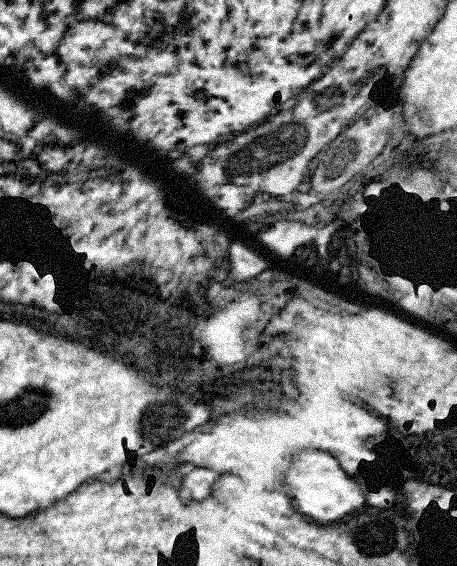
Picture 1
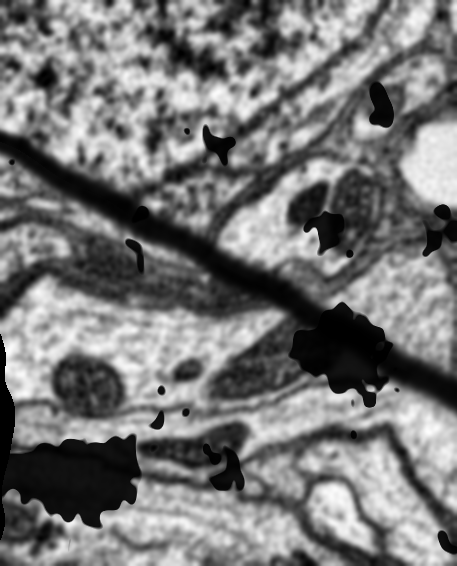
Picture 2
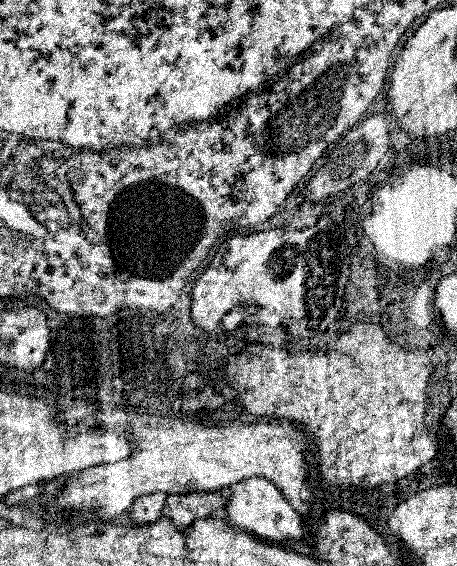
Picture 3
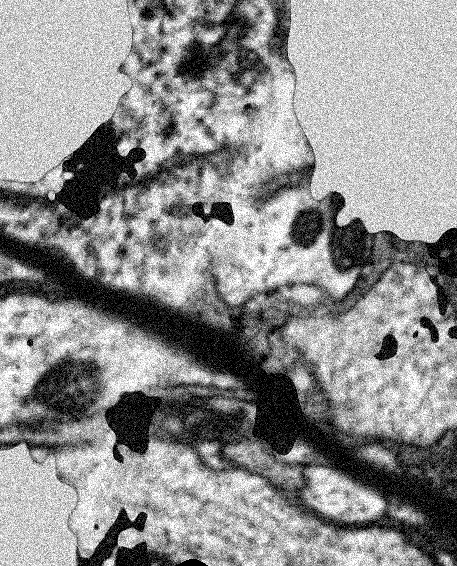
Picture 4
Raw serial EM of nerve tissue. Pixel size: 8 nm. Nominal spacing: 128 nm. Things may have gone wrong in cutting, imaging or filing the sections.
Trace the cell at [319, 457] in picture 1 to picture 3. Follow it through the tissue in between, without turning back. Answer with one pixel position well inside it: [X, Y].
[257, 507]

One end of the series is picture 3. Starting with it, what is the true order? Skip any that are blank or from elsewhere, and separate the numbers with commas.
3, 1, 4, 2

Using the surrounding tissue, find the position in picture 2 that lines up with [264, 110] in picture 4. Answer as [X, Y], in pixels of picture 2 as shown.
[246, 97]

